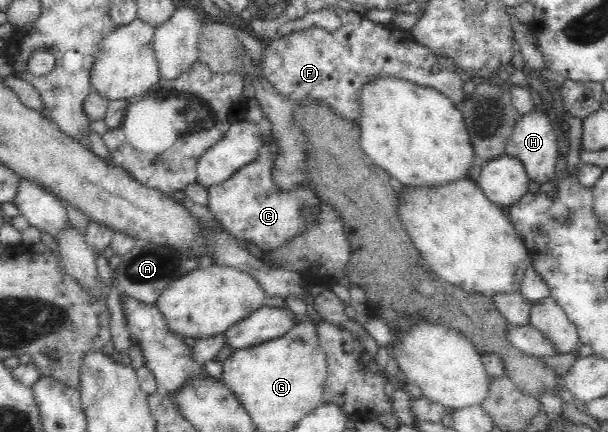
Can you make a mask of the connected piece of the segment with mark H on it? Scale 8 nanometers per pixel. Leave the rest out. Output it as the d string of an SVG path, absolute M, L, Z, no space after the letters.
M533 108L518 117L518 121L509 134L505 154L516 157L523 162L530 181L546 183L555 175L555 163L559 157L557 133L547 111Z

